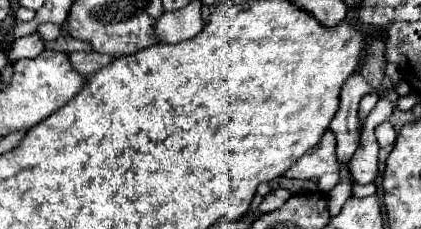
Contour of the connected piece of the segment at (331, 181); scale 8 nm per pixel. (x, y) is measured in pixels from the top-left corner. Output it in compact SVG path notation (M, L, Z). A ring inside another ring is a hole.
M327 131L319 145L293 163L285 175L291 179L323 179L323 193L329 193L339 183L335 135Z

